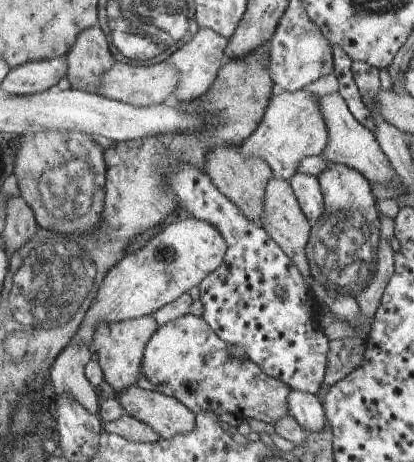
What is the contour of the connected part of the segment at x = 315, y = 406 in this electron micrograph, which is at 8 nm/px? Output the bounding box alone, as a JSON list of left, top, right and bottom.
[289,388,327,432]

